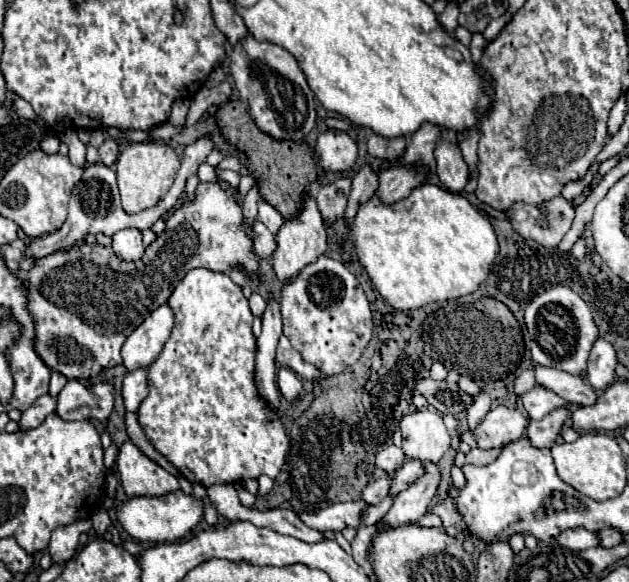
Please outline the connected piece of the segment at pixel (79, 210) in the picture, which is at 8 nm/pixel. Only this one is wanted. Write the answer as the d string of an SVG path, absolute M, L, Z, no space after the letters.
M201 138L201 140L197 140L195 144L187 146L187 148L185 148L185 154L183 154L183 160L181 160L181 170L177 172L177 178L175 178L173 186L169 188L169 192L159 200L157 206L139 212L139 216L129 216L129 214L123 212L121 202L119 202L119 190L117 190L115 172L113 172L111 168L103 166L101 162L91 164L91 166L85 166L85 172L83 172L81 180L73 186L68 204L68 215L65 224L63 224L63 228L59 228L55 234L29 240L27 246L25 246L25 258L43 258L43 256L47 256L47 254L51 254L51 252L55 252L55 250L69 248L69 246L81 242L87 232L91 232L91 234L103 232L103 234L113 236L115 232L119 232L119 230L123 230L123 228L139 228L139 230L151 228L159 218L163 218L167 212L171 212L171 210L179 204L179 200L181 200L183 192L185 192L187 180L197 174L197 168L205 162L205 158L207 158L207 154L209 154L211 150L213 150L213 144L211 144L209 138Z

